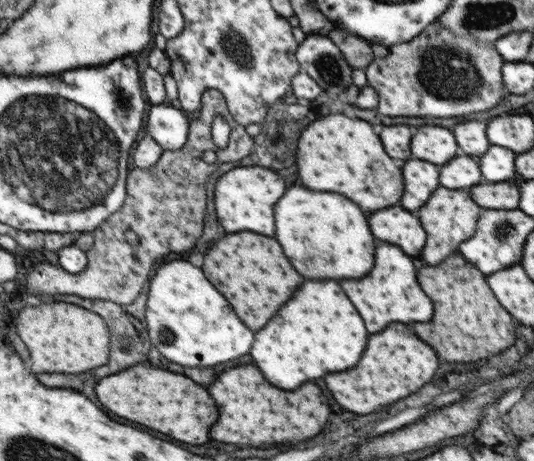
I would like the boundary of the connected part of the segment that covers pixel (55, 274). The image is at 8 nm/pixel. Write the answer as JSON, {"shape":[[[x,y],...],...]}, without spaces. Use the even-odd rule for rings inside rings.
{"shape":[[[206,89],[202,93],[201,104],[201,110],[191,116],[187,141],[182,148],[163,151],[158,162],[151,167],[129,170],[124,204],[91,231],[94,244],[86,252],[87,268],[78,274],[68,274],[42,259],[42,264],[32,267],[28,274],[28,292],[35,296],[76,294],[90,300],[132,304],[156,271],[156,260],[162,260],[170,252],[186,252],[196,244],[204,228],[208,177],[224,162],[234,162],[251,154],[254,146],[253,137],[246,133],[246,126],[234,121],[219,90]],[[216,115],[223,116],[231,129],[226,148],[218,148],[212,138],[212,122]],[[208,150],[216,154],[216,161],[211,164],[202,159]],[[127,230],[136,233],[138,245],[125,241],[124,233]]]}

